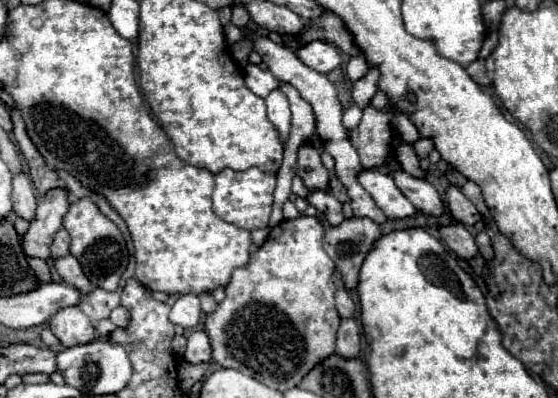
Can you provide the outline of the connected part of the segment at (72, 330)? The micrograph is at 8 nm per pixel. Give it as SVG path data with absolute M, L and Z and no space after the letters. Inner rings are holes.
M77 305L57 311L49 319L49 329L55 333L55 337L61 341L63 347L89 343L95 339L95 329L89 317Z

